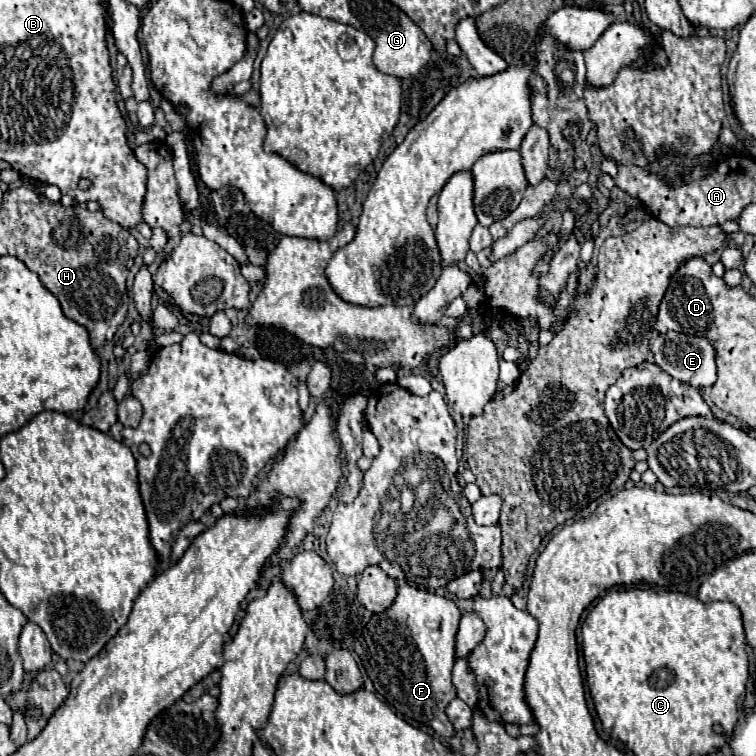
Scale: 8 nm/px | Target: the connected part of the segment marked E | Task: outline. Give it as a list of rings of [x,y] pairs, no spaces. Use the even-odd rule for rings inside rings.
[[[668,332],[660,334],[650,346],[656,364],[672,378],[686,382],[694,388],[710,388],[716,382],[716,350],[710,340],[696,340],[696,336]]]

